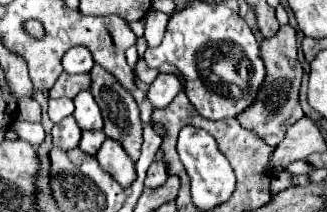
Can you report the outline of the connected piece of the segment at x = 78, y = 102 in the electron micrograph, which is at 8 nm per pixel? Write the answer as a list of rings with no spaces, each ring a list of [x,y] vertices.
[[[81,91],[73,101],[75,101],[75,113],[73,113],[73,117],[77,119],[77,125],[83,131],[85,129],[103,129],[101,111],[99,111],[91,91]]]

